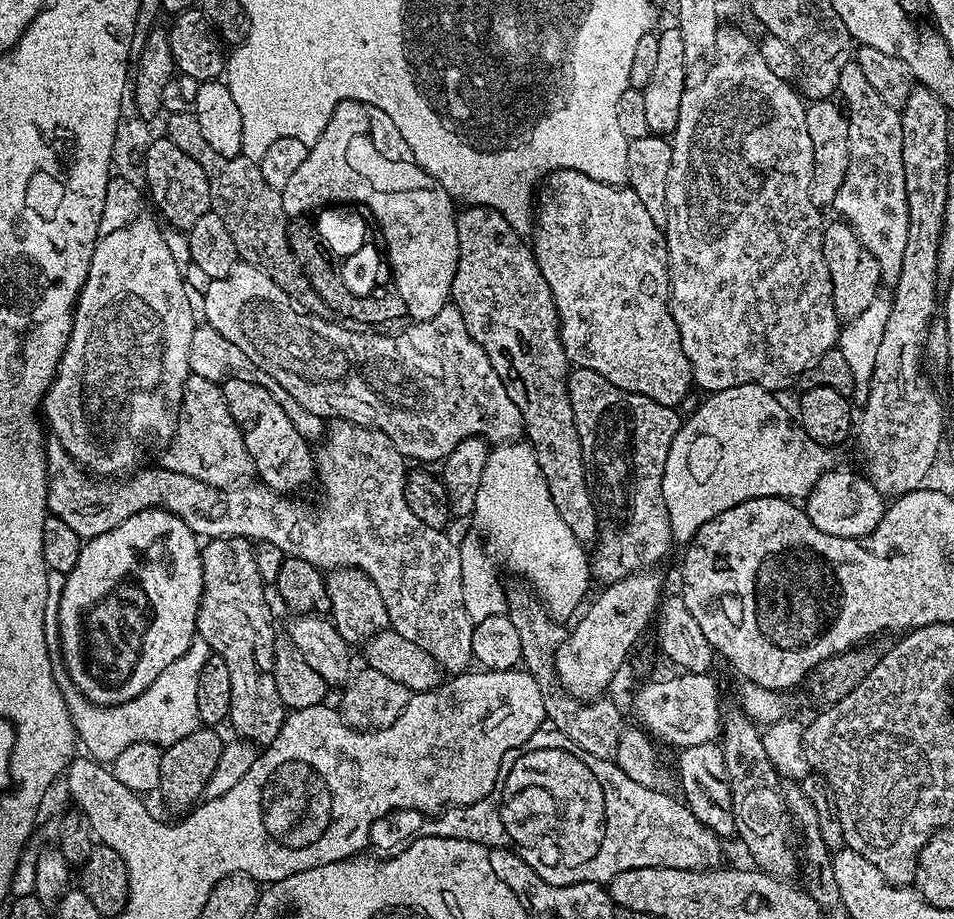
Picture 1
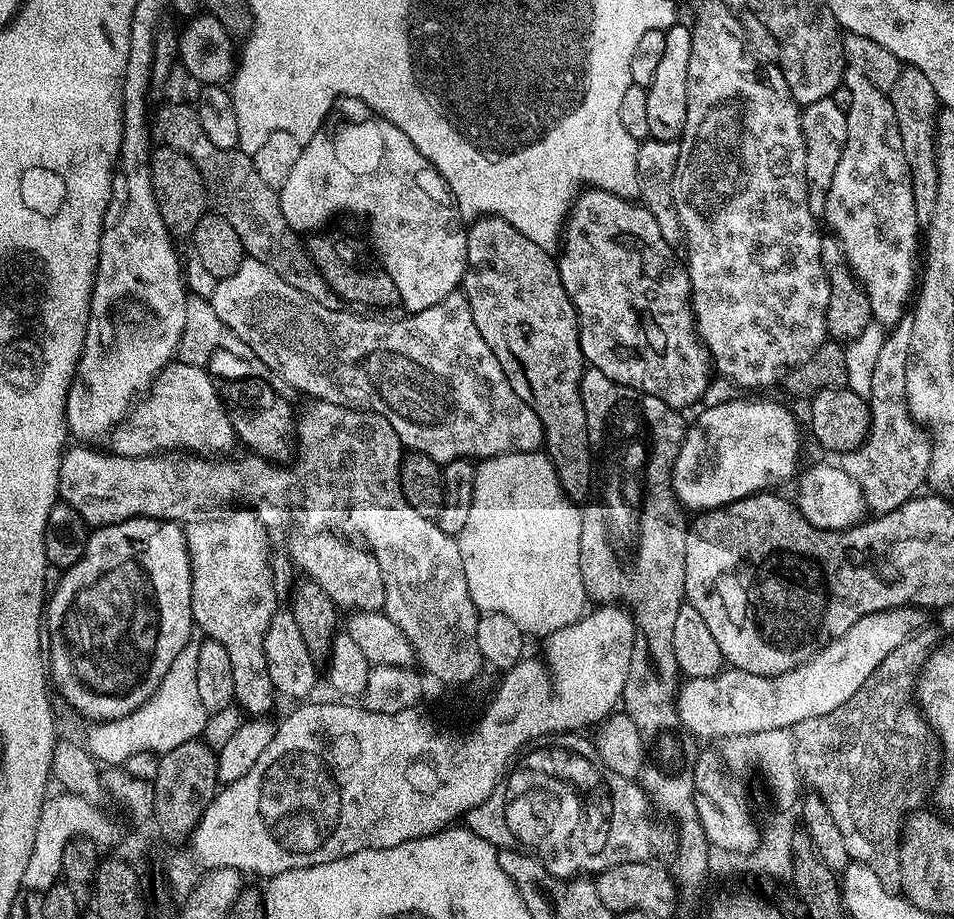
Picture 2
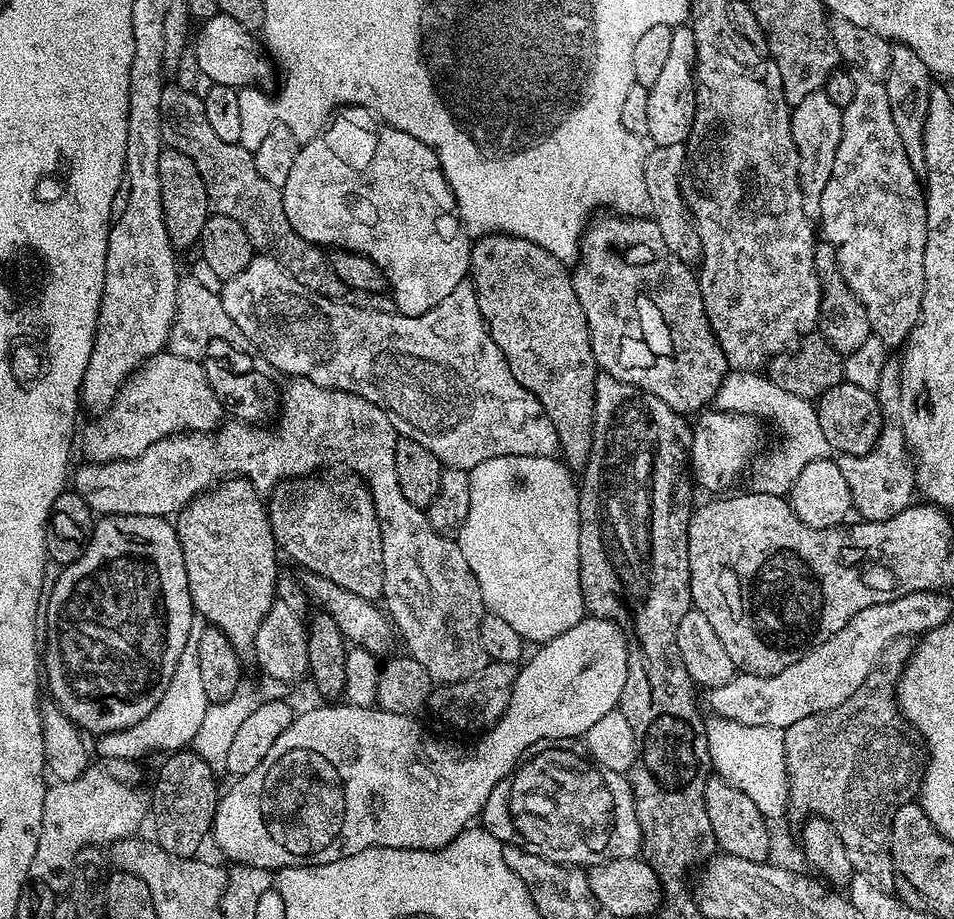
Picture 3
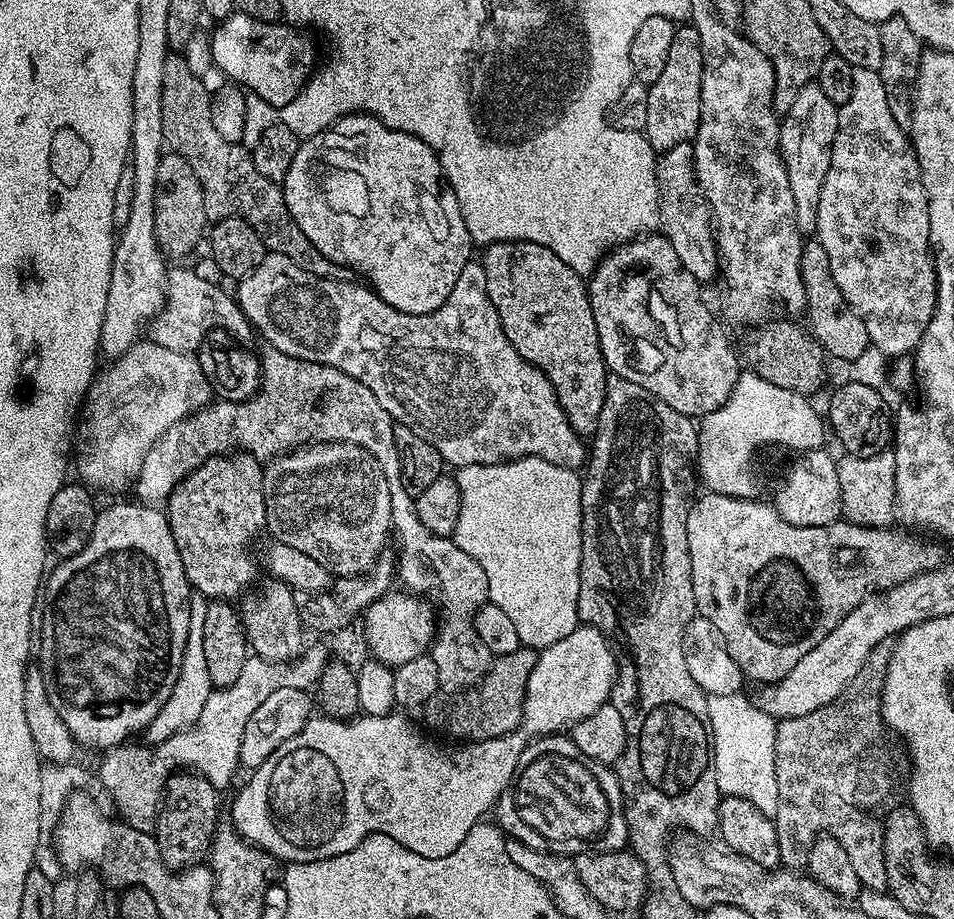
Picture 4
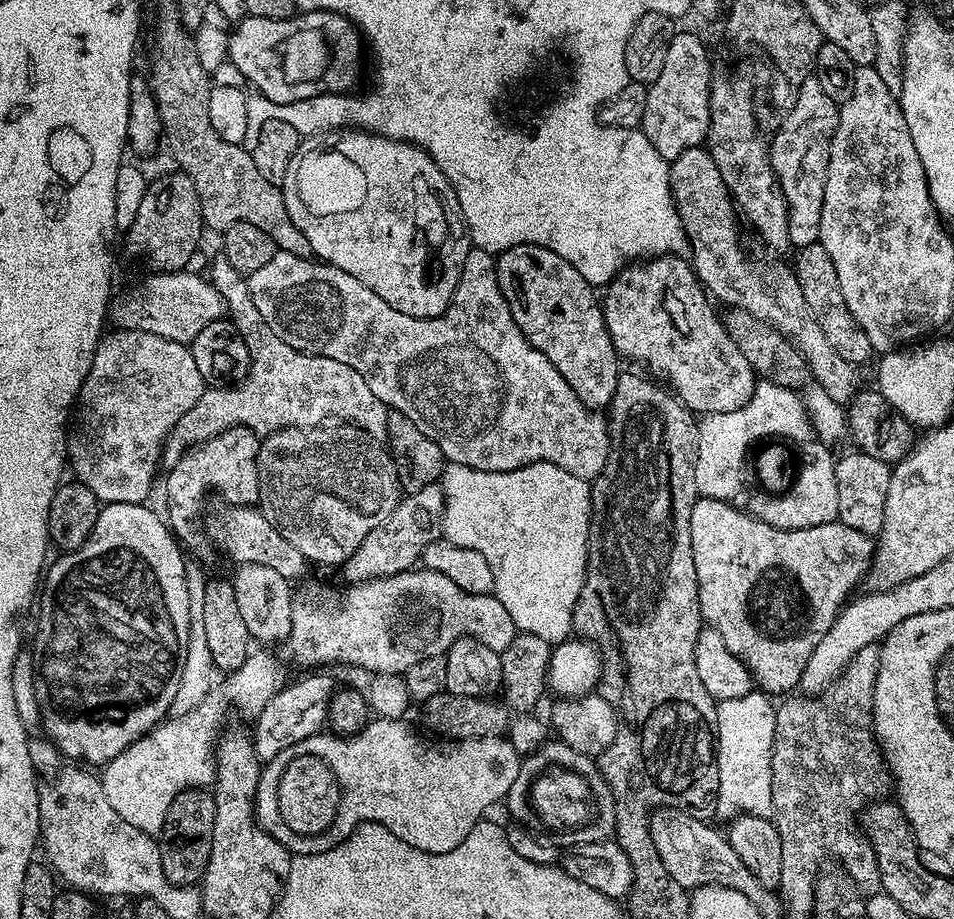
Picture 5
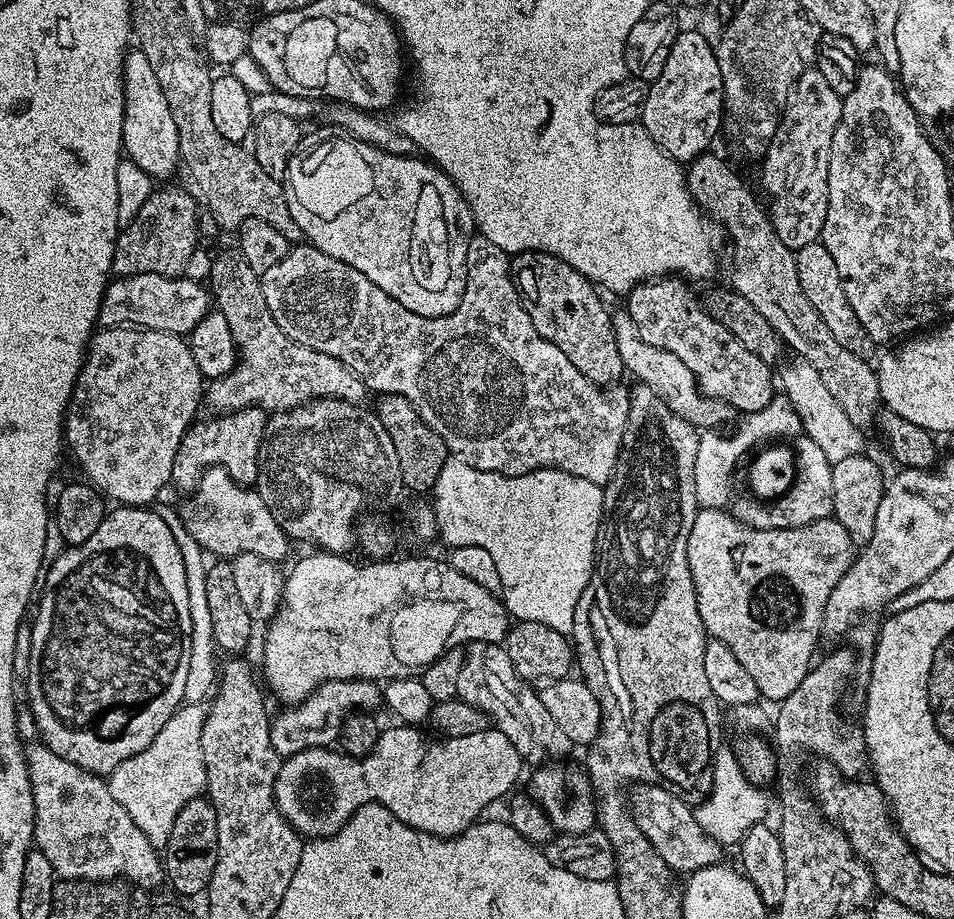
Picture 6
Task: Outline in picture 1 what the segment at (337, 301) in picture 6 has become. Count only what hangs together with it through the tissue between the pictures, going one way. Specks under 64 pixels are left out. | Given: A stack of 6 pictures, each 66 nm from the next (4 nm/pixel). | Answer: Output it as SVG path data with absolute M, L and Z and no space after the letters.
M243 262L233 263L228 273L209 279L207 283L208 289L204 292L203 319L211 328L218 330L218 334L222 334L222 338L234 342L234 346L238 346L238 350L242 350L242 354L246 354L246 358L250 358L253 369L270 374L270 378L274 378L274 382L278 382L278 386L282 386L282 390L286 390L286 394L290 394L290 398L294 398L302 407L310 410L316 416L349 420L367 428L376 428L382 434L386 434L390 438L390 442L394 442L400 455L409 461L443 461L444 457L450 454L450 450L454 450L454 446L458 446L458 442L471 436L482 436L492 446L521 439L524 431L522 414L518 410L518 406L514 406L510 394L506 394L506 386L502 382L502 378L498 378L498 370L494 370L494 366L490 366L490 358L486 358L486 350L482 350L482 346L478 346L478 342L474 342L474 338L470 338L470 330L466 330L466 322L455 306L438 310L438 314L434 314L434 318L409 323L409 328L404 328L401 332L394 333L393 336L387 336L384 330L361 330L359 327L337 322L335 319L332 319L333 321L323 320L325 318L323 315L298 306L297 301L288 296L286 290L282 290L282 286L278 286L278 282L271 280L265 272Z

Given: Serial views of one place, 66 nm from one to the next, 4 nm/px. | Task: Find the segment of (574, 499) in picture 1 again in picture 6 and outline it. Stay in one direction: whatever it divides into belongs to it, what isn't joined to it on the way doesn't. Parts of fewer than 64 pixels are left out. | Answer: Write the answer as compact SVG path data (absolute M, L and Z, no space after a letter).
M521 252L511 261L511 266L526 314L542 338L554 342L554 346L558 346L558 350L562 350L562 354L566 354L566 358L594 385L612 386L620 375L625 375L615 342L613 313L600 301L597 285L549 252Z

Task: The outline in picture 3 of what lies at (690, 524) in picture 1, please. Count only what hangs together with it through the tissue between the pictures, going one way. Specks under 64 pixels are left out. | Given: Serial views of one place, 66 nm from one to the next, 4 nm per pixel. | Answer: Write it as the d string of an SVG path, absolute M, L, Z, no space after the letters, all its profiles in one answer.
M704 410L695 417L691 427L690 472L695 483L709 488L712 494L719 493L721 491L719 488L723 484L728 484L740 474L742 476L747 473L753 457L762 448L760 447L760 427L762 424L755 416Z

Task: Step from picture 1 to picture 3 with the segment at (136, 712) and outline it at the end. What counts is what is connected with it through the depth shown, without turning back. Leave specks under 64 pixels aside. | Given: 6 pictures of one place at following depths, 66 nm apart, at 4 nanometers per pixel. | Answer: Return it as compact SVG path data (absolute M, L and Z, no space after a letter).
M193 615L190 622L190 634L186 638L186 650L182 650L182 658L178 658L178 666L174 666L174 678L170 678L170 686L166 686L166 694L162 694L162 702L142 718L134 726L117 732L106 732L99 737L96 744L98 751L104 755L105 761L134 760L143 761L143 756L152 756L155 752L171 754L187 749L191 745L194 734L198 734L198 726L202 726L202 718L206 718L209 703L206 689L202 686L202 670L198 663L198 641L202 638L206 627L203 616Z

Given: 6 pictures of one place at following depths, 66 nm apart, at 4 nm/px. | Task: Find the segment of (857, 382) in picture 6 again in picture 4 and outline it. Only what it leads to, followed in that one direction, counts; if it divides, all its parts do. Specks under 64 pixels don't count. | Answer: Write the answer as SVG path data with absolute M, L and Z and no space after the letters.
M691 143L679 144L663 153L656 161L658 194L660 195L660 220L663 235L667 236L674 254L702 286L708 286L718 276L718 253L712 213L709 212L700 186L696 182L696 167L692 165Z

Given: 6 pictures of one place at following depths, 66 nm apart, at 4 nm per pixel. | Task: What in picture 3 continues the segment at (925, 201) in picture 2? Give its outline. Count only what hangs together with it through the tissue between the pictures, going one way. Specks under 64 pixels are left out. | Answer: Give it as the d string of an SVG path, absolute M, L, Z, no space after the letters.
M892 44L890 70L882 77L886 98L890 98L890 115L894 118L894 127L898 129L898 138L902 138L902 150L910 158L910 166L918 174L926 172L926 154L924 153L924 127L926 110L930 106L930 94L934 87L934 77L928 71L926 62L914 54L905 44Z

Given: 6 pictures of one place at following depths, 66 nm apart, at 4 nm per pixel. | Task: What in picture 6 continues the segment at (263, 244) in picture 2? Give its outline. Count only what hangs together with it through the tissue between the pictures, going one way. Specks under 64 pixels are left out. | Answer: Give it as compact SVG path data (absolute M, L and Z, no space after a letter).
M171 108L170 112L176 112L174 126L178 128L183 167L188 167L188 172L196 183L195 191L202 199L203 207L204 204L208 207L207 215L221 229L236 230L242 221L258 218L262 222L270 222L270 226L274 226L290 242L301 239L300 228L288 209L285 185L270 178L270 174L266 174L262 166L258 166L255 156L247 147L230 142L222 138L222 134L218 134L210 108Z

